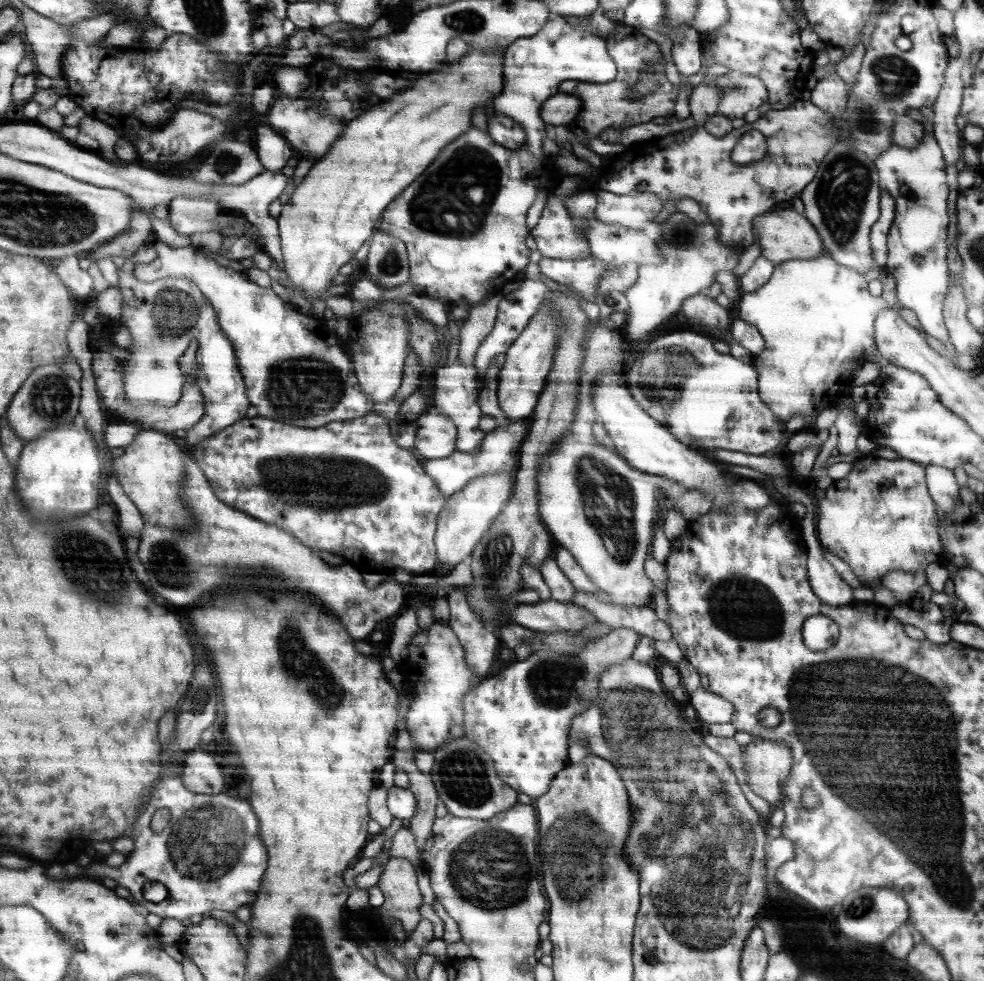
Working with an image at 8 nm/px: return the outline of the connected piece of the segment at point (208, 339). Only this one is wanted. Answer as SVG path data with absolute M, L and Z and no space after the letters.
M142 246L135 256L125 259L121 267L120 276L122 281L117 286L123 298L123 309L120 321L128 328L132 336L132 347L129 348L130 356L122 361L125 368L125 392L126 396L134 404L162 404L162 406L174 406L180 402L182 392L185 388L186 378L180 370L180 358L182 354L189 350L190 346L196 346L196 384L200 388L205 404L204 416L192 428L187 430L188 438L185 444L196 444L202 439L208 439L214 434L225 430L226 427L233 425L246 417L246 410L252 406L249 400L248 390L245 386L245 378L242 376L238 362L236 362L236 352L229 338L224 336L225 331L221 328L220 318L217 311L211 304L196 282L190 278L166 276L154 281L140 280L140 271L145 267L154 264L158 260L157 248Z

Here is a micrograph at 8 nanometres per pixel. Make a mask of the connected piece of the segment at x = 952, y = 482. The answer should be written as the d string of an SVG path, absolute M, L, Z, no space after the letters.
M927 465L926 476L929 480L930 496L937 501L938 506L946 513L954 510L960 502L960 487L953 470L936 465Z

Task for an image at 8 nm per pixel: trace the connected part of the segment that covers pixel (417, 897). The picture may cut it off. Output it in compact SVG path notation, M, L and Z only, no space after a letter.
M390 856L383 867L377 886L385 896L385 901L378 908L379 912L398 919L408 936L423 918L417 909L424 900L416 879L416 866L406 858Z

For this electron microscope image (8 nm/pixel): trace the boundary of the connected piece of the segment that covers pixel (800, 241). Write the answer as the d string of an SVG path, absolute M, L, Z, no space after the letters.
M786 205L786 208L768 209L765 214L759 215L753 220L754 233L758 234L761 248L761 255L772 261L774 266L789 260L810 260L820 259L824 252L824 241L821 239L820 233L812 222L808 222L808 218L800 216Z

